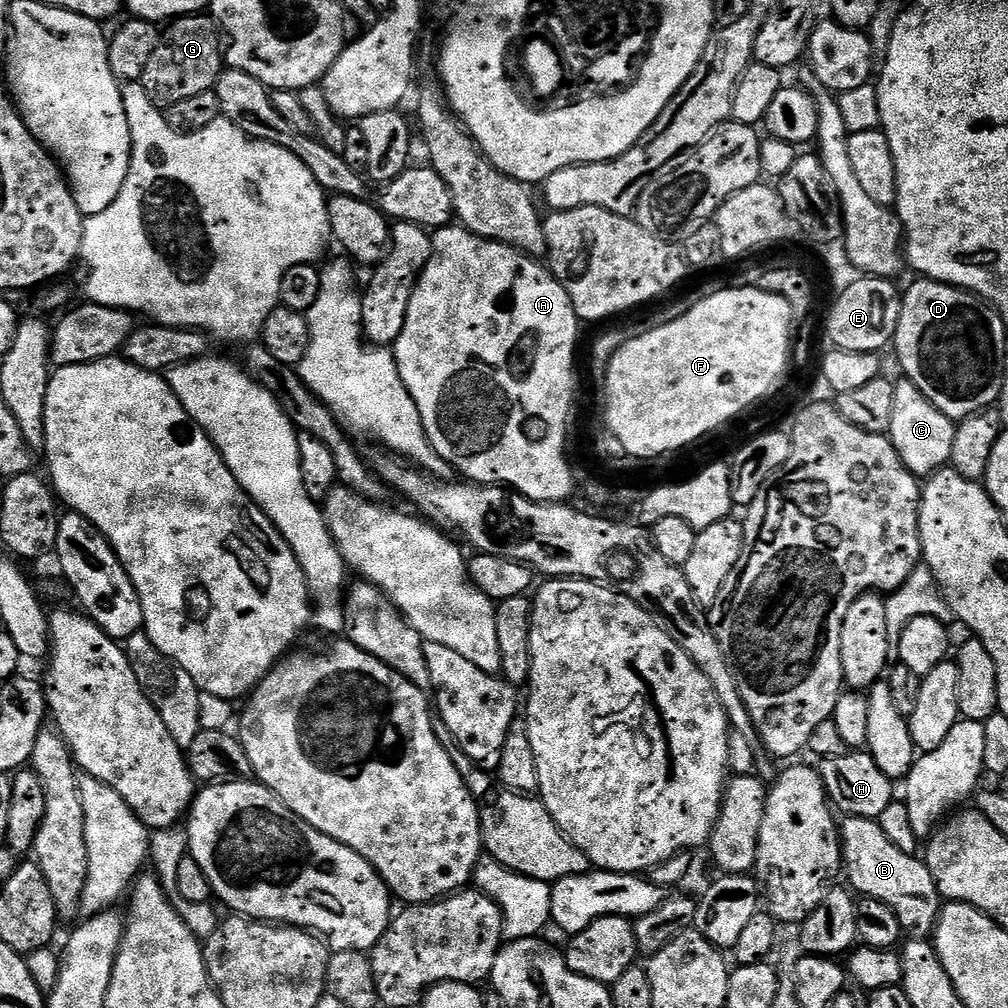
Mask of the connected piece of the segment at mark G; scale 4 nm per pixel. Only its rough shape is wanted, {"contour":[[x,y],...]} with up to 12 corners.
{"contour":[[208,14],[161,31],[138,82],[156,108],[213,91],[225,67]]}

